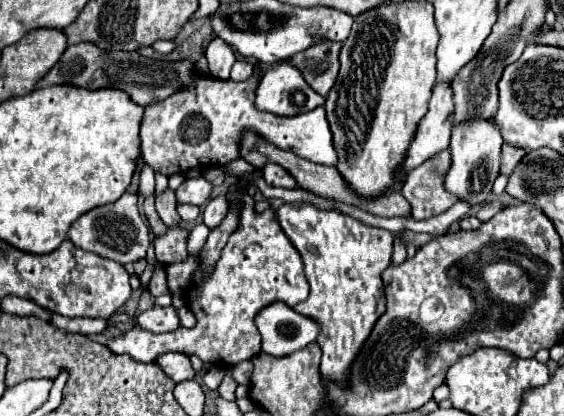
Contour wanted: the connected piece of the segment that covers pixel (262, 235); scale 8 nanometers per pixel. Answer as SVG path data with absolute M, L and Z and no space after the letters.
M245 193L243 201L241 201L239 227L235 229L235 233L231 233L219 261L215 263L215 267L211 267L209 275L205 275L203 269L199 267L191 275L191 283L189 283L187 291L181 295L183 301L187 303L187 307L191 309L191 313L197 317L197 325L191 327L191 329L177 327L175 331L161 333L161 335L153 335L153 333L147 333L139 327L133 327L125 335L109 341L107 347L113 353L127 353L135 361L143 361L143 363L155 363L159 355L177 351L177 353L185 353L185 355L197 355L205 363L211 363L211 365L235 365L235 363L253 359L261 351L261 335L259 335L259 331L253 323L255 315L263 307L267 307L275 301L283 301L283 303L295 307L299 301L307 299L307 293L309 293L309 285L307 285L307 279L305 279L305 273L303 273L301 255L293 247L293 243L287 239L283 229L279 227L277 219L275 219L275 211L267 209L263 213L257 213L255 211L255 201Z

